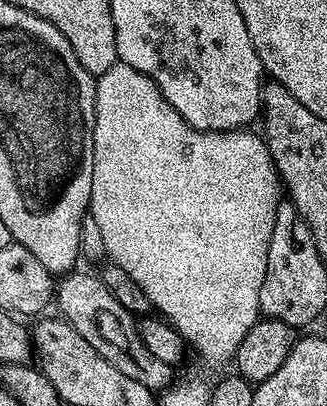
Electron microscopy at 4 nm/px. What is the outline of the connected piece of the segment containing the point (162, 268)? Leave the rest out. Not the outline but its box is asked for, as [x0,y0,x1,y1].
[89,62,281,363]

